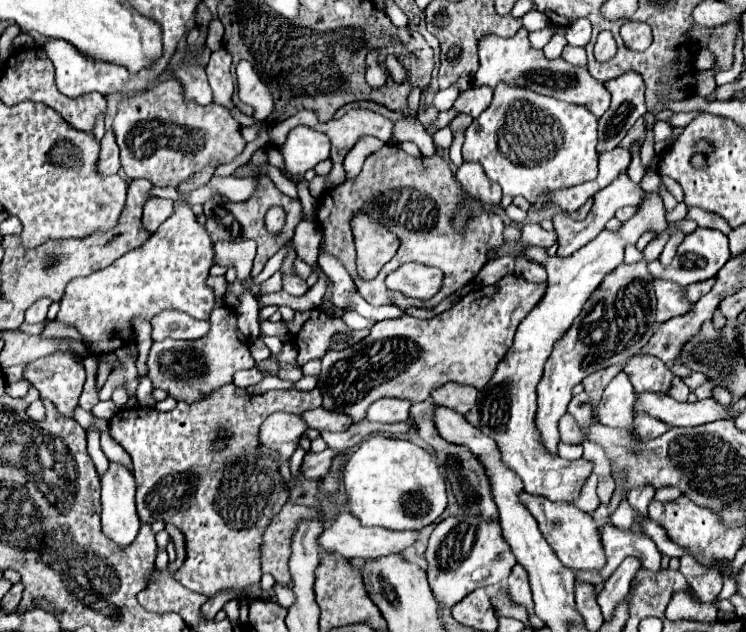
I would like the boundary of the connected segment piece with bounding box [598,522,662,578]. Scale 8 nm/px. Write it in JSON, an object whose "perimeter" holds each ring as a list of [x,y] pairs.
{"perimeter":[[[606,522],[602,528],[602,544],[604,544],[608,562],[598,574],[604,578],[608,578],[626,556],[640,558],[640,562],[646,570],[654,570],[654,572],[660,570],[662,554],[656,548],[654,540],[648,538],[646,534],[632,536],[632,532],[620,530],[612,522]]]}

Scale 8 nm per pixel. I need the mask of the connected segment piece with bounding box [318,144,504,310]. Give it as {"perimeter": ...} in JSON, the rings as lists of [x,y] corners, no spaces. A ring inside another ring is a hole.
{"perimeter":[[[386,144],[366,158],[364,168],[356,178],[346,180],[344,184],[332,188],[320,198],[318,222],[326,236],[326,250],[334,254],[338,260],[342,260],[350,276],[356,280],[358,294],[368,304],[394,304],[402,310],[410,306],[434,308],[446,296],[458,292],[468,282],[472,282],[476,274],[482,270],[482,266],[488,262],[488,252],[492,248],[502,246],[504,222],[498,214],[488,212],[484,208],[472,208],[472,220],[464,224],[464,232],[456,232],[456,228],[452,228],[452,212],[456,212],[456,204],[460,204],[460,184],[456,184],[450,166],[442,156],[412,158],[400,148],[400,144]],[[358,210],[370,212],[370,216],[378,224],[382,224],[400,238],[400,248],[396,256],[386,264],[386,268],[382,268],[378,278],[372,282],[360,280],[356,276],[354,236],[350,230],[350,220]],[[406,262],[436,266],[444,274],[442,288],[434,298],[426,300],[426,304],[422,300],[406,298],[400,292],[392,292],[384,284],[386,276]]]}

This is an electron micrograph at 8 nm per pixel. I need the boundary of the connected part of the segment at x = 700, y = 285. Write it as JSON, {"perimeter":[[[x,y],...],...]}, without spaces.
{"perimeter":[[[710,278],[710,280],[704,280],[704,282],[696,282],[696,284],[690,284],[688,288],[686,288],[686,296],[692,300],[692,302],[696,302],[696,300],[700,300],[702,296],[704,296],[704,292],[708,294],[710,292],[710,288],[714,286],[714,278]]]}

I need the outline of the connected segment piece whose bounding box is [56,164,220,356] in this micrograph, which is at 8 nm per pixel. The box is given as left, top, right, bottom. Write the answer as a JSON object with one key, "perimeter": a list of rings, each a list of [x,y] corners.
{"perimeter":[[[208,164],[208,168],[196,172],[192,180],[180,184],[180,198],[174,202],[172,216],[140,248],[126,252],[112,266],[94,272],[92,276],[76,278],[66,286],[56,320],[72,324],[94,354],[110,354],[122,348],[122,344],[128,344],[132,336],[130,318],[134,316],[152,320],[152,316],[162,310],[182,310],[196,320],[208,320],[216,304],[212,288],[206,286],[208,270],[212,266],[212,240],[204,226],[198,224],[184,196],[206,186],[218,166],[220,164]]]}

